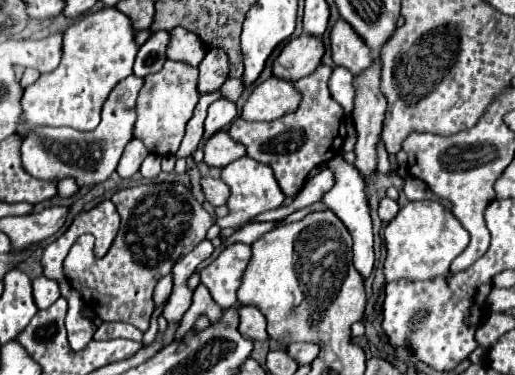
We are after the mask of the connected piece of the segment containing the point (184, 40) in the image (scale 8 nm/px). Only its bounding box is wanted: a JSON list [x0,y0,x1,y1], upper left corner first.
[167,26,207,66]

